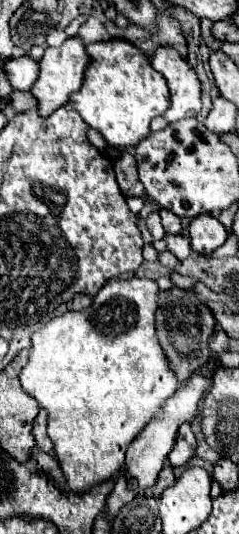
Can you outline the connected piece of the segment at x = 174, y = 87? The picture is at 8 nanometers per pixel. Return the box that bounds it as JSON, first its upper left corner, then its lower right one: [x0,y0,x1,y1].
[152,48,202,122]

